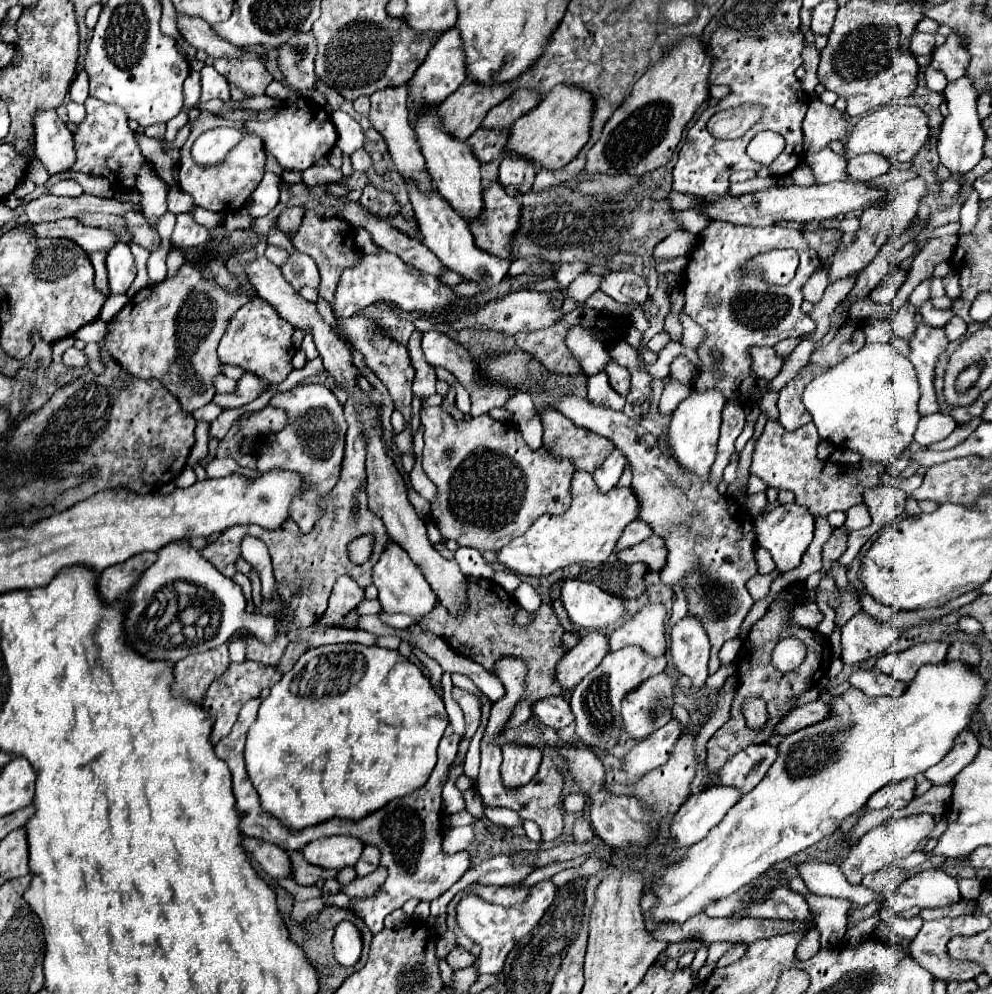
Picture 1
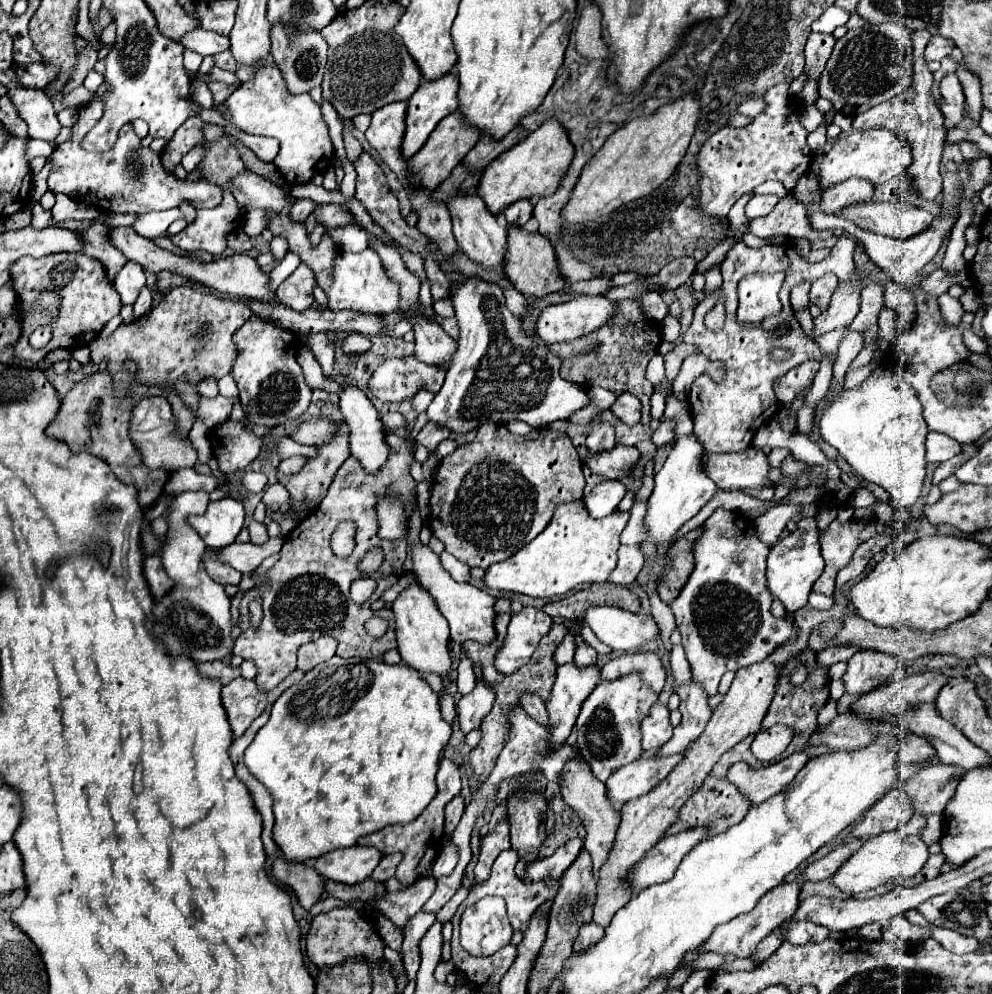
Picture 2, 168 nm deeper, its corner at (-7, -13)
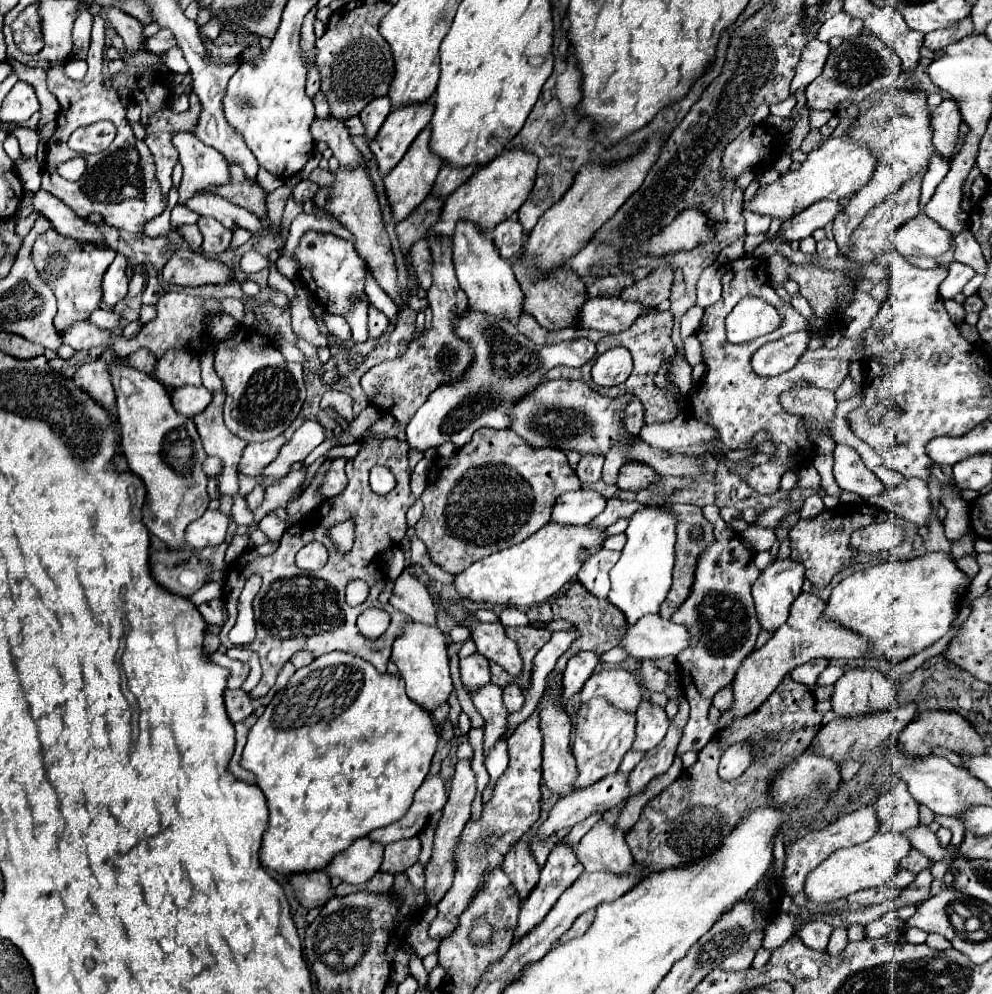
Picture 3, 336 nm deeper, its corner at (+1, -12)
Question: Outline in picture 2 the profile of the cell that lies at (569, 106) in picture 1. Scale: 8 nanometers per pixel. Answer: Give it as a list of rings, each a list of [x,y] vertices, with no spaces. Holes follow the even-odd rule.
[[[548,118],[538,130],[530,132],[520,144],[512,146],[512,150],[506,150],[496,158],[482,174],[478,196],[484,198],[486,206],[492,214],[498,214],[508,204],[520,200],[520,198],[534,198],[534,196],[550,196],[554,194],[570,164],[574,158],[574,146],[568,138],[568,130],[558,122],[558,118]]]

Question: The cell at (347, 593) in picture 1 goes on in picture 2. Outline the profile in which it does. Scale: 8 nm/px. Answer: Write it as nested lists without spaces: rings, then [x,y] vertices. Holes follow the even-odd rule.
[[[322,636],[312,644],[304,644],[298,650],[298,668],[302,672],[310,672],[316,664],[330,660],[336,654],[336,638]]]

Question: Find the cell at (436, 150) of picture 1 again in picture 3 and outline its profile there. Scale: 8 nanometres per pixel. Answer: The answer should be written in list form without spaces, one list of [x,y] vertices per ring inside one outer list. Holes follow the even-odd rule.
[[[470,221],[458,223],[452,239],[452,259],[454,259],[454,269],[456,269],[460,289],[468,295],[470,309],[496,319],[508,319],[510,323],[516,325],[520,315],[524,313],[524,307],[522,307],[524,293],[514,277],[510,261],[504,261],[496,253],[496,247],[492,245],[490,235],[482,233]]]

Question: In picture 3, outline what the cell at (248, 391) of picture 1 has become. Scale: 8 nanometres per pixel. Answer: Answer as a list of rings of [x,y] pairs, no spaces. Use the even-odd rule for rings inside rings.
[[[184,385],[178,387],[170,393],[170,399],[174,401],[174,409],[186,417],[194,417],[196,413],[204,411],[208,403],[212,401],[212,393],[206,387],[194,387],[194,385]]]

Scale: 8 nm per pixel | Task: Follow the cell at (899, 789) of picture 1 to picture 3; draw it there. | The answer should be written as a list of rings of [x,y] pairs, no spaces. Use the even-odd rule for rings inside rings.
[[[870,805],[870,807],[858,809],[856,813],[842,815],[836,821],[832,821],[830,825],[826,825],[824,829],[810,831],[806,837],[798,837],[790,845],[786,845],[786,867],[782,871],[784,885],[786,885],[786,895],[794,897],[796,893],[800,893],[802,887],[804,887],[804,877],[812,871],[814,865],[820,865],[830,853],[834,853],[836,849],[842,849],[842,847],[852,847],[852,845],[864,843],[874,833],[876,833],[876,813],[872,813],[872,805]]]

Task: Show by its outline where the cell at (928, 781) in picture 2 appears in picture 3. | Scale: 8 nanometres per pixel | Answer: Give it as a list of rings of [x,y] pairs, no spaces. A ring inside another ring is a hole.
[[[900,781],[892,791],[884,793],[876,803],[878,833],[904,833],[918,827],[918,803],[910,797],[908,787]]]

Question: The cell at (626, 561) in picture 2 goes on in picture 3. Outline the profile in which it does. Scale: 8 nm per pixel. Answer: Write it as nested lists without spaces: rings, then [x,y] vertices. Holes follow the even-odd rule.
[[[600,549],[600,553],[594,553],[584,561],[582,569],[578,571],[578,581],[586,587],[588,593],[596,595],[598,599],[608,597],[608,589],[610,589],[608,573],[614,567],[614,563],[618,561],[618,557],[620,557],[620,553],[616,553],[616,551]]]

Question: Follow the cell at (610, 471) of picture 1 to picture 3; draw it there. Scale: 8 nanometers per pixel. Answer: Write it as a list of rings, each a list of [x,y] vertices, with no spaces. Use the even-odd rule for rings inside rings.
[[[578,489],[562,493],[552,507],[552,523],[588,525],[606,507],[606,499],[594,489]]]

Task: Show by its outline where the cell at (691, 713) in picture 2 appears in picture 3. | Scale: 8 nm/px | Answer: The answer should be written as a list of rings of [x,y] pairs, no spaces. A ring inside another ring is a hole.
[[[670,725],[666,737],[654,749],[646,751],[644,761],[640,761],[628,777],[628,789],[630,789],[628,797],[634,797],[634,795],[642,793],[654,777],[668,771],[668,767],[674,761],[674,751],[676,751],[676,745],[680,741],[680,733],[682,733],[680,729]]]

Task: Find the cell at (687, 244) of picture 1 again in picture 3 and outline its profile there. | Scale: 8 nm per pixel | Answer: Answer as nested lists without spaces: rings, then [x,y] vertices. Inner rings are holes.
[[[660,267],[652,271],[646,279],[640,279],[632,287],[626,287],[620,293],[620,299],[638,301],[648,307],[656,307],[658,303],[670,297],[672,281],[674,281],[674,271],[670,267]]]

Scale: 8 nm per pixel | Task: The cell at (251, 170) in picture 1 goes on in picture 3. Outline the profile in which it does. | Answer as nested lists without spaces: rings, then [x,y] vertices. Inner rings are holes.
[[[200,217],[198,227],[204,235],[203,254],[209,258],[219,259],[219,255],[230,245],[232,231],[224,229],[224,225],[220,225],[220,221],[216,221],[214,217]]]

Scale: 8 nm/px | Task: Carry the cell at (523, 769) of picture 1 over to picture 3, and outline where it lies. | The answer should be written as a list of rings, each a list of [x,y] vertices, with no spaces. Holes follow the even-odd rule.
[[[526,841],[516,845],[516,849],[512,849],[512,853],[508,853],[508,857],[504,859],[502,871],[508,875],[510,883],[514,885],[520,901],[524,901],[532,893],[532,889],[538,885],[540,869],[538,869]]]

